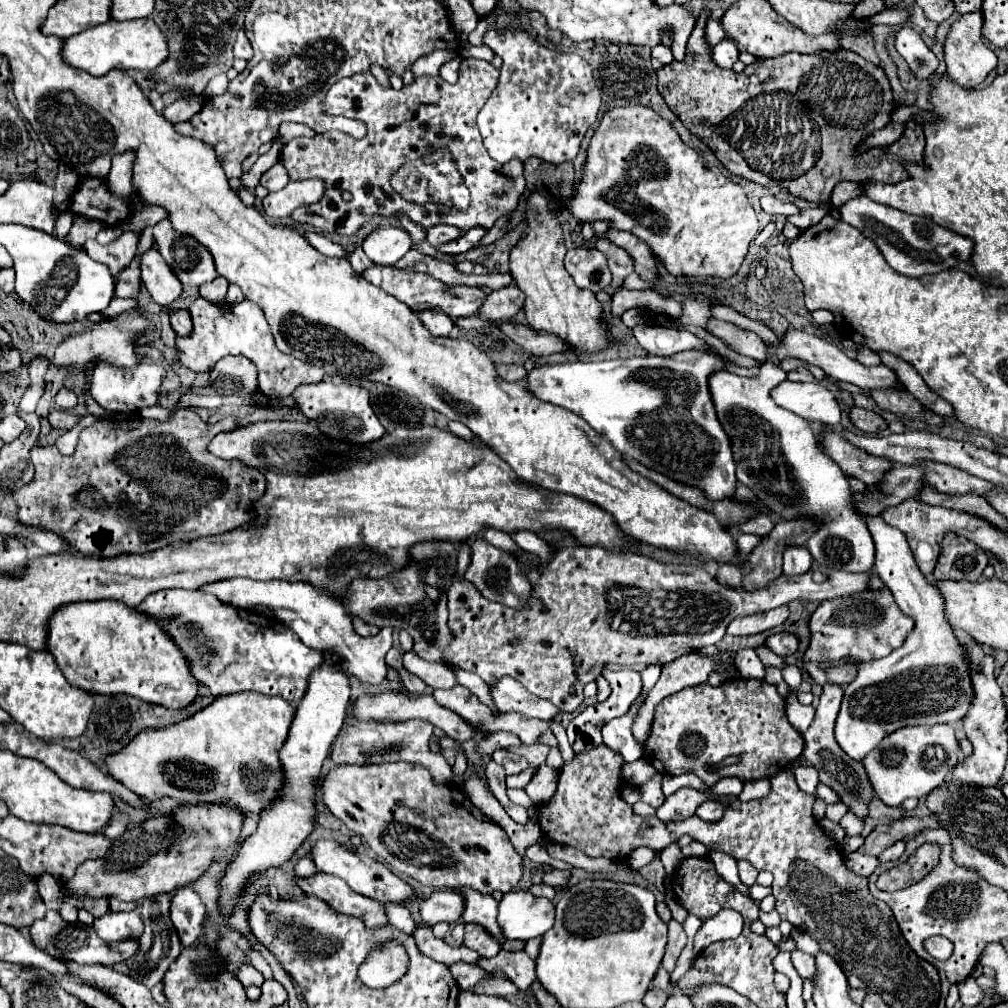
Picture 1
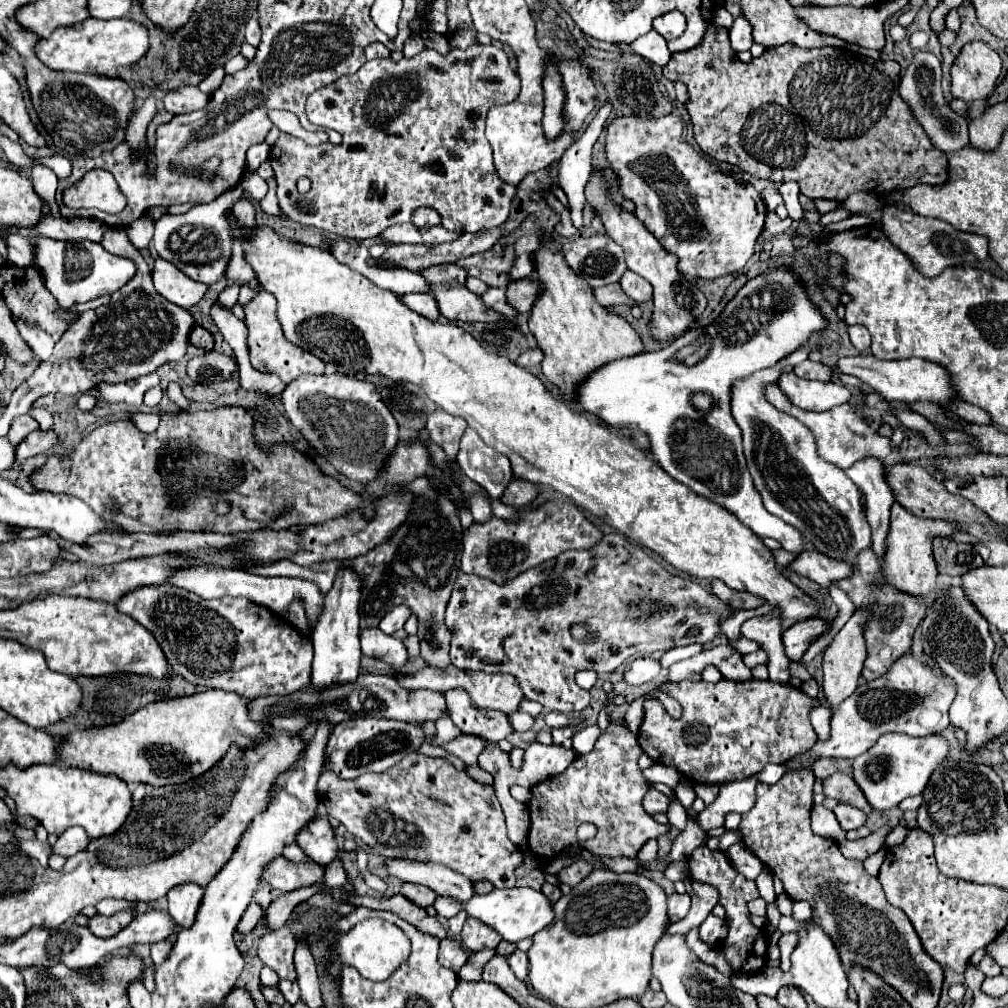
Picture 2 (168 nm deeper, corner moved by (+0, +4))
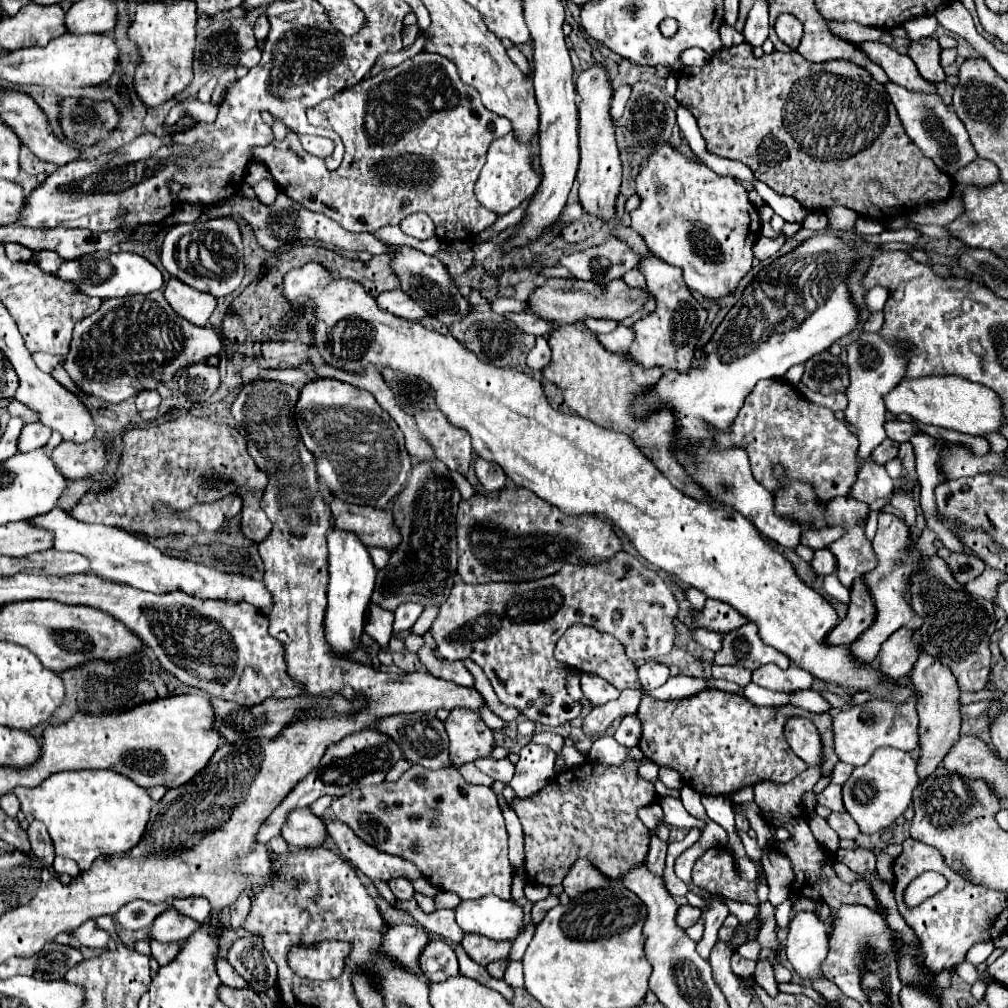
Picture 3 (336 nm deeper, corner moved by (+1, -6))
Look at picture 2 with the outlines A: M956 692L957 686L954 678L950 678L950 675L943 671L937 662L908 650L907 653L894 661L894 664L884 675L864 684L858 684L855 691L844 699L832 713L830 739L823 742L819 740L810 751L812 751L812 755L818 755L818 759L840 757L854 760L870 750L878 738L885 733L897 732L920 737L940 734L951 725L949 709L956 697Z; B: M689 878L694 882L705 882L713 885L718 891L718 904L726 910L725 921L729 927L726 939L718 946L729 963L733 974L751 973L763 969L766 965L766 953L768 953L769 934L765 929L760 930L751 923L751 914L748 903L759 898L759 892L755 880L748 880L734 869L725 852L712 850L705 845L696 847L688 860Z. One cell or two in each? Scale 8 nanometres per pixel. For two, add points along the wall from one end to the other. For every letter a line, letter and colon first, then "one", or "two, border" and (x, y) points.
A: one
B: one

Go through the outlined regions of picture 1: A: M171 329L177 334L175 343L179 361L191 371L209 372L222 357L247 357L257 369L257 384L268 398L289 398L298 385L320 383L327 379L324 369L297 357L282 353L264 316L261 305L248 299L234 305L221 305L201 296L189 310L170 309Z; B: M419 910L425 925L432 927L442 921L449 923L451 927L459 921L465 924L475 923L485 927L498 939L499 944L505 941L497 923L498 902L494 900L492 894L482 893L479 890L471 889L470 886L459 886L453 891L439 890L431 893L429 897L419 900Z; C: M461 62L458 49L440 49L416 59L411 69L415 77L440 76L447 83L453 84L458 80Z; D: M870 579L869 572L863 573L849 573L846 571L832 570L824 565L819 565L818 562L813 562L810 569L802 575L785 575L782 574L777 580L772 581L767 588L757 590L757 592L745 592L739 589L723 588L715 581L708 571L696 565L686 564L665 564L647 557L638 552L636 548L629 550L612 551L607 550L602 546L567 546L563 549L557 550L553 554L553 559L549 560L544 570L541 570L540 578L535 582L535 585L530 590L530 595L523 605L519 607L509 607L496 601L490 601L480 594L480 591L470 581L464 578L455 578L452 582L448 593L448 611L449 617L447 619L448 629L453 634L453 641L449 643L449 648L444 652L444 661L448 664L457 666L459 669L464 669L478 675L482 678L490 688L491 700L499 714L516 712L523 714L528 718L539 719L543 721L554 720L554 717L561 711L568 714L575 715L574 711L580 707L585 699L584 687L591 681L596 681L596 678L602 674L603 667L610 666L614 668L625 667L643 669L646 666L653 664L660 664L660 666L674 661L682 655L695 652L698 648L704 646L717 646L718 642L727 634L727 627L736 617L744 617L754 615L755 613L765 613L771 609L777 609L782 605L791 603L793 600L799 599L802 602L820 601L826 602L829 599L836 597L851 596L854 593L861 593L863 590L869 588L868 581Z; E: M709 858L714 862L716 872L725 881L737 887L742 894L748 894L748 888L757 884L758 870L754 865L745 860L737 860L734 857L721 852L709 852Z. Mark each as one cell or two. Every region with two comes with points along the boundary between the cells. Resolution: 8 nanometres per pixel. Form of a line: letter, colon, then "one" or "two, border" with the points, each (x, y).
A: two, border (189, 310), (192, 330), (188, 335), (177, 336)
B: two, border (453, 891), (462, 899), (460, 920)
C: two, border (458, 56), (446, 61), (438, 69), (439, 75)
D: two, border (489, 686), (500, 676), (512, 676), (531, 693), (548, 700), (559, 711)
E: two, border (737, 860), (738, 879), (747, 888)

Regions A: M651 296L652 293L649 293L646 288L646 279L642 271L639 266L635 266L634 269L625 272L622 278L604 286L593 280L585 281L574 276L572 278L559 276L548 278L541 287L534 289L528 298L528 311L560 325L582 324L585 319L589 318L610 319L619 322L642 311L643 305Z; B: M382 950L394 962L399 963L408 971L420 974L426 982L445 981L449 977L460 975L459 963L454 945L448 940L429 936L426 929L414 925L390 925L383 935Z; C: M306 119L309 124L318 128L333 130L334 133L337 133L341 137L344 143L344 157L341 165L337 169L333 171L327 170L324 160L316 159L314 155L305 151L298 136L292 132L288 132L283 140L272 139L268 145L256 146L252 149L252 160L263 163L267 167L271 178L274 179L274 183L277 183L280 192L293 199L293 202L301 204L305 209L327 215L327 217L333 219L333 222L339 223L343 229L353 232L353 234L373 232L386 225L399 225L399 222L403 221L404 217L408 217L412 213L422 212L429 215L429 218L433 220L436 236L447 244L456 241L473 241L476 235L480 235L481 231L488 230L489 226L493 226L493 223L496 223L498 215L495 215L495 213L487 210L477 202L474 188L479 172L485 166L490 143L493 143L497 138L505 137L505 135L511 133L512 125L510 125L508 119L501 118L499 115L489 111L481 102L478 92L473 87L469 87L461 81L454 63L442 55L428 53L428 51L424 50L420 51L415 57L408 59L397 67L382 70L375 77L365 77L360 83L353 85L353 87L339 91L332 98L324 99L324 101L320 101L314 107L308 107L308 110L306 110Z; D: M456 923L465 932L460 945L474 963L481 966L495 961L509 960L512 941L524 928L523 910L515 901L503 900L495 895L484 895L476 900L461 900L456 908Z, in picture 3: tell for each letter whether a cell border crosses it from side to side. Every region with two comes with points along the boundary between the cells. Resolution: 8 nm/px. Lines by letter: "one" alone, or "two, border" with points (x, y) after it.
A: two, border (621, 278), (631, 286), (640, 289), (646, 288)
B: two, border (430, 938), (417, 957), (420, 973)
C: one
D: two, border (466, 934), (474, 932), (496, 940), (509, 940), (511, 942)

